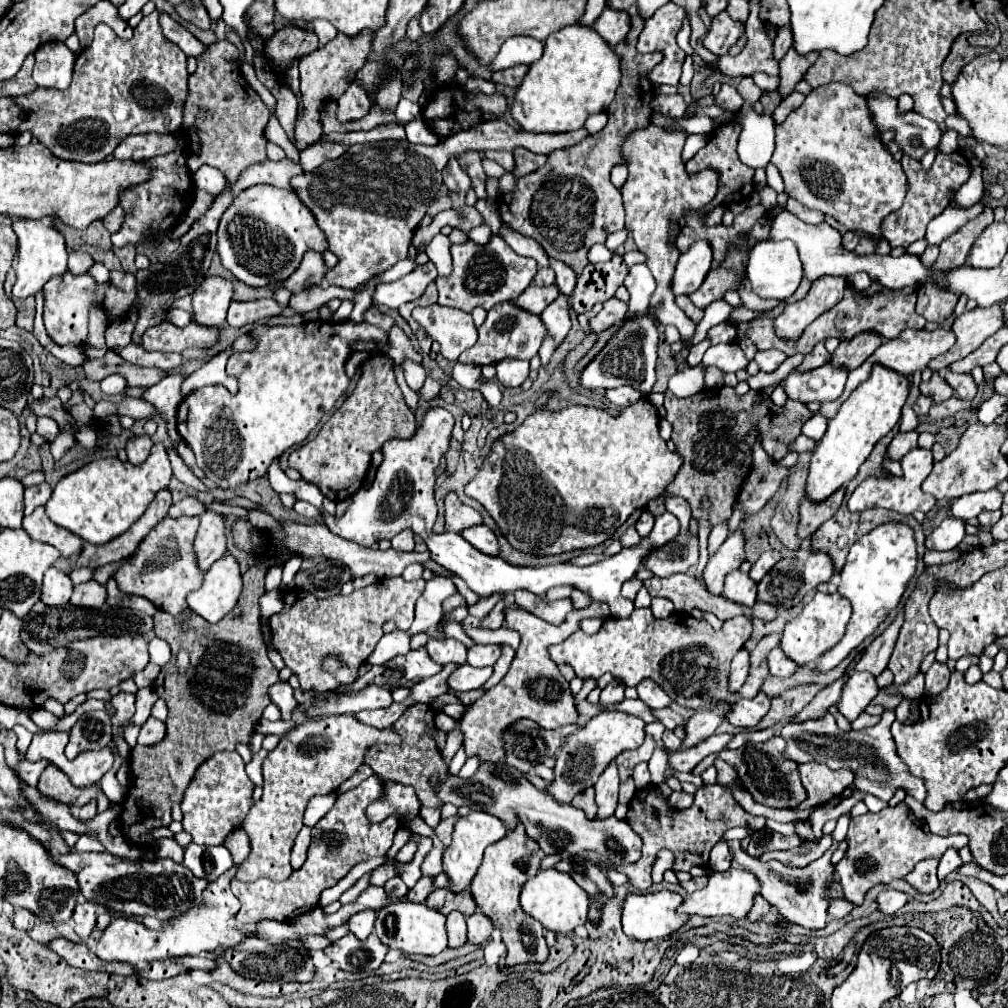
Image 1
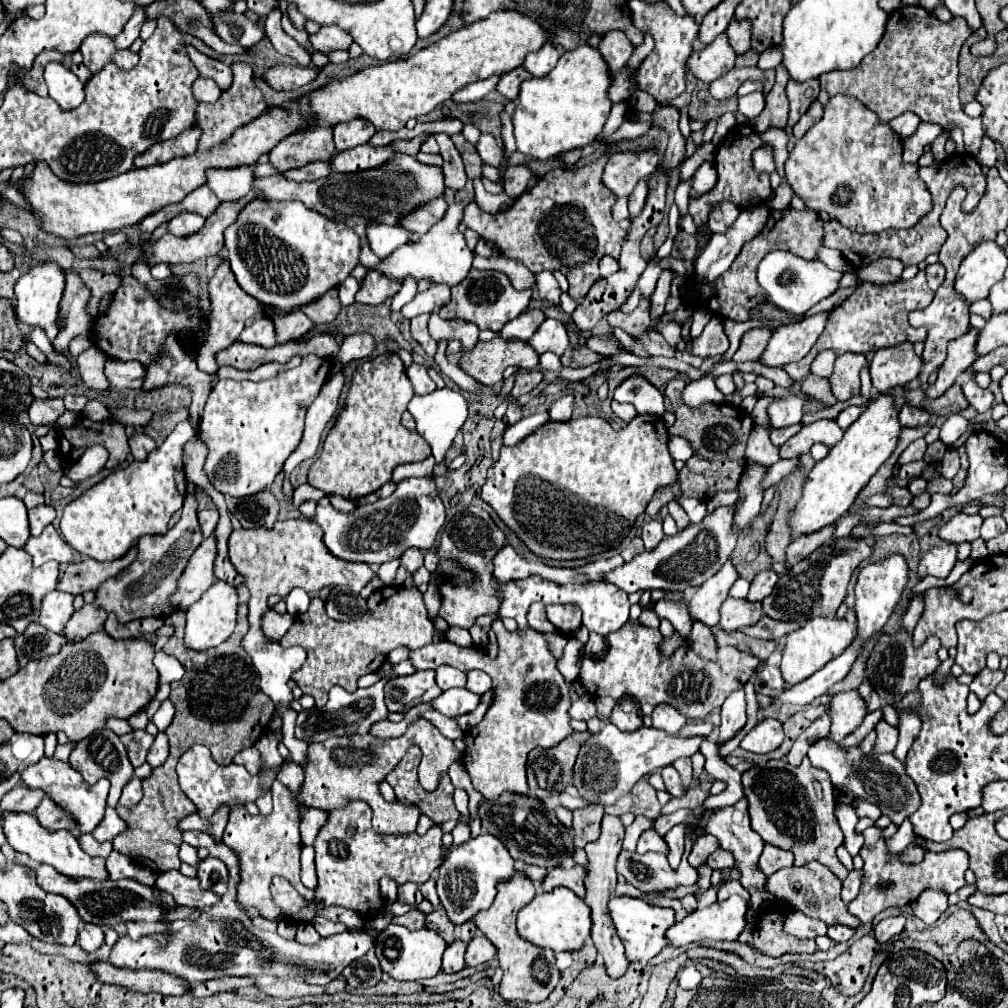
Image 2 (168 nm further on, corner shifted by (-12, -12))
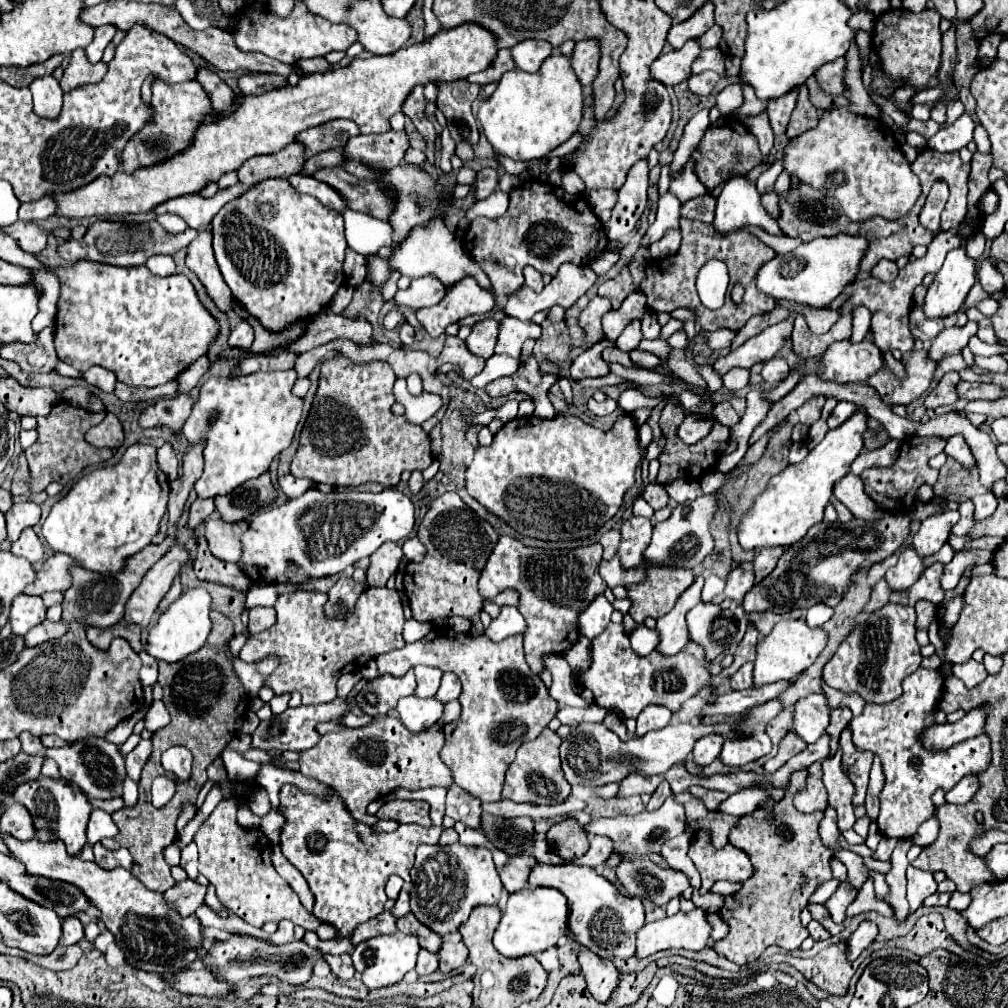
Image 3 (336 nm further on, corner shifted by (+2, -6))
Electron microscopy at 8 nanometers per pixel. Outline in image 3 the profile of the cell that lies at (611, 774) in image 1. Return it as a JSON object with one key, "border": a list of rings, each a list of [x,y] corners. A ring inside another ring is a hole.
{"border":[[[586,947],[580,949],[578,961],[582,965],[582,975],[586,977],[590,993],[598,1001],[606,1003],[610,999],[610,993],[618,985],[618,975],[620,975],[618,969],[612,965],[612,961],[598,957],[596,953],[592,953]]]}

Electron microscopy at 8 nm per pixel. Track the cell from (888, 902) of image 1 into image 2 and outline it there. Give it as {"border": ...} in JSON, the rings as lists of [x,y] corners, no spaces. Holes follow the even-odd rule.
{"border":[[[904,915],[888,917],[888,919],[880,921],[880,923],[874,927],[874,937],[876,937],[876,941],[878,941],[880,945],[882,945],[882,943],[888,943],[892,937],[896,937],[896,935],[902,933],[904,923],[906,923],[906,917],[904,917]]]}

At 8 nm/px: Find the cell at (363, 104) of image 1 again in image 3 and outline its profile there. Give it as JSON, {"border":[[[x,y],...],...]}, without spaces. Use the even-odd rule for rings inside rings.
{"border":[[[336,119],[328,121],[324,125],[316,125],[312,129],[306,129],[304,133],[296,135],[296,141],[306,145],[306,157],[318,155],[328,149],[342,149],[348,141],[348,137],[358,135],[356,123],[350,119]]]}

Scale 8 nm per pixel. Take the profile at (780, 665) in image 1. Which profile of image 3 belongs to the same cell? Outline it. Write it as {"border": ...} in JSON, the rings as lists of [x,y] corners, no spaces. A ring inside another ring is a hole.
{"border":[[[744,663],[738,669],[738,673],[732,675],[732,679],[730,679],[732,689],[738,691],[738,689],[750,689],[750,687],[754,687],[754,683],[752,683],[752,671],[754,671],[754,665],[752,663]]]}

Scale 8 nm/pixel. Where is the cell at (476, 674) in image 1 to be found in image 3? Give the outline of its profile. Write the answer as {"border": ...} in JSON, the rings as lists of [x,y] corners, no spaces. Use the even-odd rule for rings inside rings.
{"border":[[[404,697],[400,699],[400,705],[396,707],[400,713],[400,721],[404,721],[404,725],[410,731],[422,731],[428,725],[434,725],[442,713],[444,713],[444,703],[438,701],[436,697]]]}

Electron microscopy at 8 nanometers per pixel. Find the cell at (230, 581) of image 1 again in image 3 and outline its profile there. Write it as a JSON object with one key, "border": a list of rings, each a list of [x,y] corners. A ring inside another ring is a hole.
{"border":[[[204,587],[184,591],[180,595],[180,599],[176,599],[170,605],[170,609],[164,615],[160,615],[158,623],[152,627],[152,631],[148,635],[146,651],[154,659],[164,659],[168,663],[174,663],[174,661],[184,659],[188,653],[194,653],[196,649],[200,649],[206,643],[206,637],[212,631],[210,605],[212,605],[212,597]]]}

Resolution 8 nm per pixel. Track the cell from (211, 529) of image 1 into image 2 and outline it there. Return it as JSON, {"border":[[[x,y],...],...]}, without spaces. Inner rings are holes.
{"border":[[[208,537],[194,551],[184,573],[178,577],[178,587],[170,597],[170,605],[174,607],[174,611],[186,611],[212,585],[214,559],[216,559],[216,539]]]}

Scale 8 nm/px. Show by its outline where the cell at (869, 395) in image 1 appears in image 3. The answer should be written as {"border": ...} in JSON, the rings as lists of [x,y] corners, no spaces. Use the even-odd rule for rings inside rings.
{"border":[[[866,409],[856,411],[840,427],[830,429],[826,437],[800,463],[788,465],[782,473],[772,477],[768,489],[756,499],[754,507],[738,525],[738,539],[744,549],[762,549],[774,545],[792,545],[800,541],[806,531],[820,523],[824,509],[834,495],[834,483],[848,475],[850,463],[864,447],[864,429],[868,429]]]}

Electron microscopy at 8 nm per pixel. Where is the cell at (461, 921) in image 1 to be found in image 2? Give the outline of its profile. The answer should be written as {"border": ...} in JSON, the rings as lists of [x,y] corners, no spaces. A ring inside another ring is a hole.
{"border":[[[466,943],[448,945],[442,955],[442,971],[456,973],[456,971],[464,969],[464,951],[466,951]]]}

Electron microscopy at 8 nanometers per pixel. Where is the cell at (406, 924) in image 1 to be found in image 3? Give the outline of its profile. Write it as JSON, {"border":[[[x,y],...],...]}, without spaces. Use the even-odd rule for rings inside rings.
{"border":[[[394,933],[394,935],[376,935],[368,941],[362,941],[356,945],[352,951],[352,961],[356,967],[356,973],[364,981],[368,989],[378,989],[386,985],[394,985],[402,981],[402,977],[416,967],[416,957],[418,957],[420,945],[416,935],[404,935],[404,933]]]}

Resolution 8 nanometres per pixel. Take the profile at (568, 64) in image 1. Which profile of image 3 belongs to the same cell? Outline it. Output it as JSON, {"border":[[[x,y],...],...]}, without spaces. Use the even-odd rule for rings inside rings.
{"border":[[[554,51],[536,73],[526,73],[520,69],[512,69],[504,73],[494,95],[482,103],[478,111],[478,121],[496,153],[526,161],[548,155],[552,149],[568,141],[582,121],[582,107],[584,107],[584,91],[582,91],[582,83],[578,81],[570,65],[570,57],[562,55],[560,51]]]}

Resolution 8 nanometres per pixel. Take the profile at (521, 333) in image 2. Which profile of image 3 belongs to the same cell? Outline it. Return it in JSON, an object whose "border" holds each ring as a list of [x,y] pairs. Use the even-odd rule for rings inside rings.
{"border":[[[490,315],[490,317],[478,321],[478,323],[472,327],[472,333],[470,333],[470,337],[466,339],[466,345],[468,345],[468,349],[472,349],[472,353],[478,353],[480,357],[488,359],[488,357],[492,357],[492,353],[494,353],[498,333],[500,333],[500,321],[496,321],[496,319]]]}

